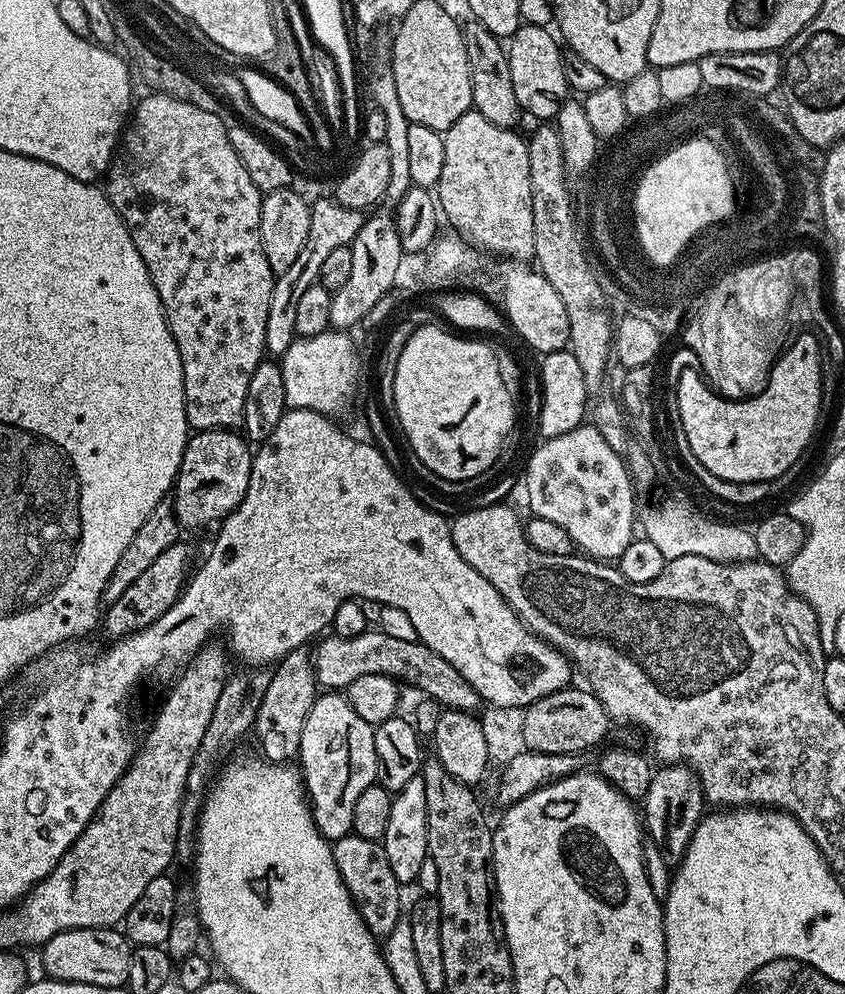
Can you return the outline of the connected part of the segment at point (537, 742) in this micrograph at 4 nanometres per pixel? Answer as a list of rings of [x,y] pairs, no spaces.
[[[569,686],[538,698],[524,709],[523,733],[527,751],[542,754],[584,754],[608,732],[610,717],[602,702],[587,687]]]

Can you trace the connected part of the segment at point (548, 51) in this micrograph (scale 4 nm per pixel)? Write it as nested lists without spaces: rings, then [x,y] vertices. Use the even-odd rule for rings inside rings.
[[[521,24],[520,29],[510,37],[506,48],[510,82],[514,82],[514,98],[518,98],[521,113],[528,115],[529,112],[536,122],[555,121],[560,105],[570,96],[566,74],[562,71],[562,48],[557,37],[552,37],[550,33],[548,28]]]

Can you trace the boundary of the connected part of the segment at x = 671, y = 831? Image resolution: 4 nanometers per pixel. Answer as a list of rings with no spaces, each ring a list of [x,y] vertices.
[[[671,764],[660,768],[653,773],[650,790],[642,801],[642,820],[647,837],[654,842],[662,858],[672,868],[684,859],[690,838],[705,815],[706,801],[700,779],[687,765]]]

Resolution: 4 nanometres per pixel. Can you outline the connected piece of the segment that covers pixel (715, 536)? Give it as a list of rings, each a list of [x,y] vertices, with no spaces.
[[[666,500],[660,507],[643,507],[639,511],[638,520],[644,530],[643,537],[656,545],[666,562],[684,556],[710,558],[711,561],[721,561],[724,564],[739,564],[757,559],[756,536],[753,531],[706,518],[674,500]]]

